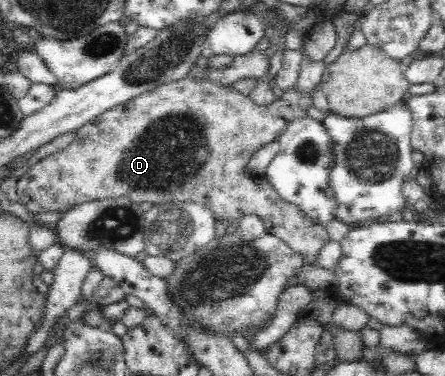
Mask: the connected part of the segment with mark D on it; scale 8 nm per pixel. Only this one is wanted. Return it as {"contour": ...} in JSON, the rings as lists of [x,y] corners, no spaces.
{"contour":[[[190,78],[170,81],[150,91],[138,93],[75,130],[71,143],[42,158],[18,177],[17,202],[32,214],[49,211],[66,213],[84,202],[122,197],[138,205],[194,202],[206,206],[214,223],[220,221],[226,228],[239,223],[244,216],[256,215],[264,222],[266,233],[285,241],[306,263],[314,265],[318,251],[329,241],[324,226],[306,217],[296,205],[282,200],[270,182],[254,175],[247,168],[258,149],[276,141],[290,122],[306,116],[306,111],[312,106],[312,98],[304,96],[297,87],[285,91],[281,99],[274,100],[270,105],[258,106],[250,96],[236,92],[232,86],[211,85],[204,80],[196,82]]]}

